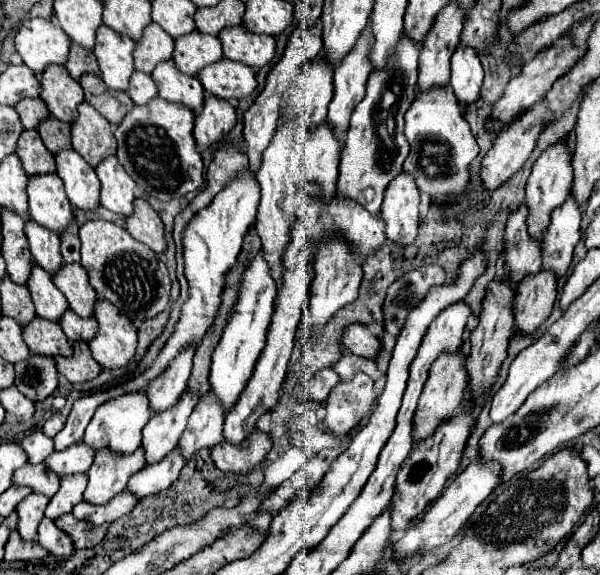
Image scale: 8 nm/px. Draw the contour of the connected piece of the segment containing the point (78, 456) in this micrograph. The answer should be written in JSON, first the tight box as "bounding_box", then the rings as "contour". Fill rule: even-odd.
{"bounding_box":[44,441,94,477],"contour":[[[80,441],[62,451],[52,451],[44,463],[56,475],[64,477],[68,473],[86,473],[92,465],[92,459],[94,459],[94,449],[84,441]]]}

